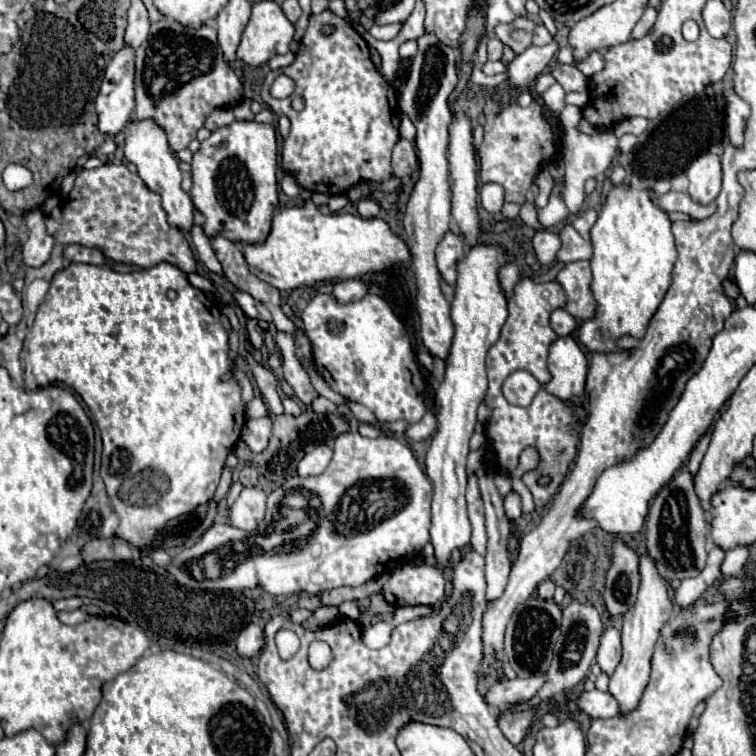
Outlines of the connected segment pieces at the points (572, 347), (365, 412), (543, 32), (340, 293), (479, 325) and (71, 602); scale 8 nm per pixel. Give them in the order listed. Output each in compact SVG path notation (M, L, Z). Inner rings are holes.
M571 336L557 338L549 346L549 372L553 374L551 382L545 388L561 400L583 400L587 360L577 342Z
M349 402L349 408L351 408L351 412L355 414L357 420L367 422L367 424L379 424L379 420L375 418L375 414L373 414L369 408L365 408L365 406L357 404L357 402Z
M539 24L539 26L535 28L535 32L533 32L533 44L543 46L543 44L549 44L551 40L553 40L553 36L549 34L549 30L547 30L543 24Z
M343 280L343 282L335 282L331 296L345 304L345 302L357 302L367 294L367 284L363 284L361 280Z
M499 244L475 246L459 262L459 278L455 288L455 300L451 304L451 320L455 326L451 354L447 358L445 380L435 392L439 406L437 432L433 434L425 472L433 482L433 524L431 524L431 544L435 548L435 560L441 570L449 566L451 552L455 548L465 548L471 540L471 524L465 506L465 462L469 454L469 438L477 422L477 408L487 392L487 372L485 356L487 350L499 340L501 326L507 320L507 302L499 284L499 266L507 262L505 248Z
M63 598L63 600L53 602L55 612L73 612L73 610L77 610L81 606L83 606L83 600L81 598Z

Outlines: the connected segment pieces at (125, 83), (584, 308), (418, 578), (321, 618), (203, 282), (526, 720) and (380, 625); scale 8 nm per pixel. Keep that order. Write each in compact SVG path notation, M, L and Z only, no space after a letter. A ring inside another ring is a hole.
M125 46L113 62L107 66L101 92L95 100L97 116L99 116L99 130L107 136L117 136L127 126L133 110L133 66L135 54L129 46Z
M571 262L567 264L559 276L557 282L563 286L567 294L567 306L565 310L573 314L579 322L593 318L597 312L597 300L591 292L591 268L589 262Z
M405 564L383 584L383 596L391 606L435 606L443 600L445 578L437 566Z
M321 606L313 612L313 616L303 624L307 630L319 630L327 624L333 624L335 620L339 618L339 610L337 608L327 608L327 606Z
M189 274L189 282L191 282L195 288L203 290L203 292L213 292L213 294L215 294L215 288L213 288L213 284L211 284L207 278L199 276L199 274Z
M537 708L525 710L525 714L513 714L513 710L507 710L497 716L497 724L503 736L509 738L513 746L519 746L521 740L527 736L527 730L533 726L535 716L537 716Z
M385 620L385 622L377 622L373 626L369 626L367 630L363 630L363 640L369 648L381 648L389 642L391 630L393 630L395 622L393 620Z

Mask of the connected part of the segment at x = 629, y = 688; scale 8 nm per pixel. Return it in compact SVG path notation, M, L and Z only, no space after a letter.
M647 554L639 560L639 572L641 572L641 586L639 586L637 602L623 618L623 632L621 632L623 658L621 658L621 664L617 666L617 670L613 672L611 680L609 680L609 694L613 698L617 698L619 716L627 716L639 706L643 690L649 682L651 656L653 656L653 646L657 642L659 630L673 616L673 604L667 596L667 582L659 576L653 560Z

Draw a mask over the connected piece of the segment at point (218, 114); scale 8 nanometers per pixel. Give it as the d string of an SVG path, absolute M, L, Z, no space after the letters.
M219 108L219 110L215 110L215 112L207 118L205 128L217 130L217 128L221 128L221 126L231 124L233 120L235 120L235 118L233 118L233 110L231 110L231 108Z

